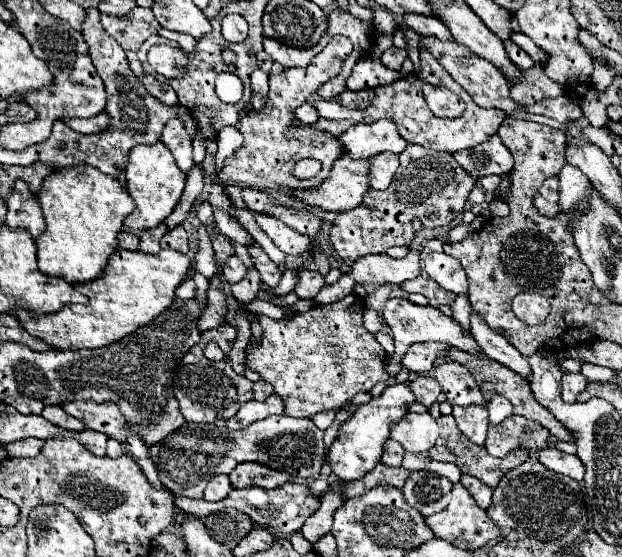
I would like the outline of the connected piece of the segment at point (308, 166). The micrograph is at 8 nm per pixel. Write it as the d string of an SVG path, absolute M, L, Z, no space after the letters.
M299 160L295 166L297 178L313 178L319 172L321 172L321 162L317 162L317 160Z

